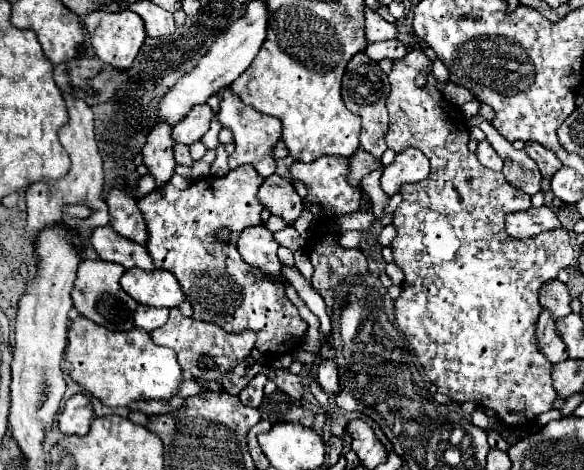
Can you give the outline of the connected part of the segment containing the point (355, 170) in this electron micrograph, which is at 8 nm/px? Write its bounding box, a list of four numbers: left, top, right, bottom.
[350,148,382,186]

